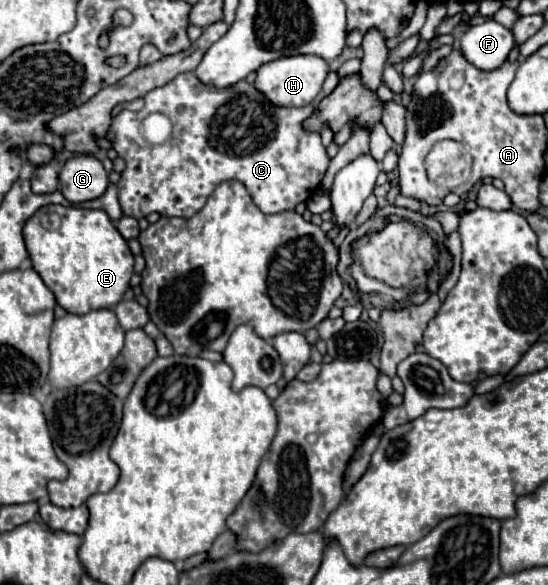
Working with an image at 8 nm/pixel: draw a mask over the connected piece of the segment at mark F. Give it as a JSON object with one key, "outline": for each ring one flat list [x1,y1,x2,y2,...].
{"outline":[[495,20,471,26,461,40,463,56,479,70,499,68,513,48,515,40,511,30,497,24]]}

